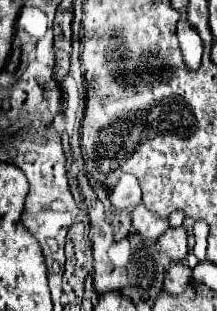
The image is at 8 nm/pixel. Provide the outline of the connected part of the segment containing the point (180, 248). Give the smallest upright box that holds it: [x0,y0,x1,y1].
[159,226,187,262]

